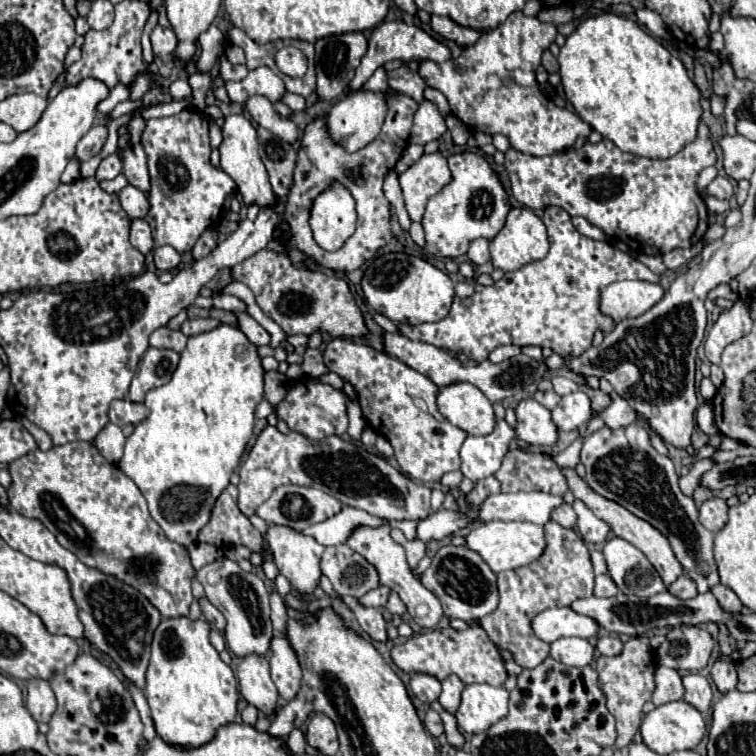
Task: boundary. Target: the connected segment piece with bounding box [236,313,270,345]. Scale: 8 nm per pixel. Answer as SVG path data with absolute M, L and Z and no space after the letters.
M236 313L236 315L238 315L240 329L254 345L270 345L270 333L264 327L260 327L248 313Z

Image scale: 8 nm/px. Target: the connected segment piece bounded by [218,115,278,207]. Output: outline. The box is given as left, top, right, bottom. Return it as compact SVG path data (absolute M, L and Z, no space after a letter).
M230 115L230 117L226 117L226 123L222 127L222 135L224 135L224 141L218 147L220 149L220 169L226 171L236 181L238 193L240 193L244 205L274 207L278 203L278 197L272 191L266 167L264 167L260 153L258 153L258 135L256 135L254 123L248 117Z

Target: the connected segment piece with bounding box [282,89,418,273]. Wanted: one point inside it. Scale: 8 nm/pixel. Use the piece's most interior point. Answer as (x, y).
(321, 161)

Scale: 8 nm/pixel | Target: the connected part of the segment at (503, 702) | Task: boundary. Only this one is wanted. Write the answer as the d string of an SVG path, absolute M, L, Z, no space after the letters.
M466 685L456 711L458 727L464 733L482 733L508 715L508 691L492 685Z

